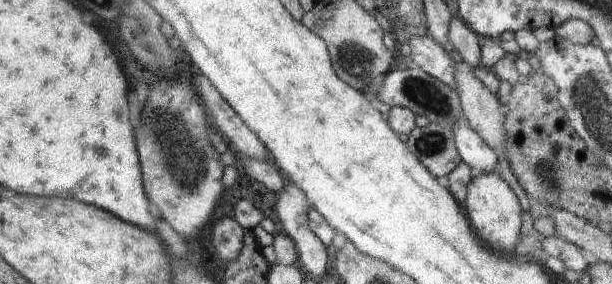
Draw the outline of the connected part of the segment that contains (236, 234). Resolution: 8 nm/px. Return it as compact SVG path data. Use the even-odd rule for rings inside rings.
M223 217L213 226L213 248L219 254L219 261L224 264L239 254L243 244L243 228L234 219Z

